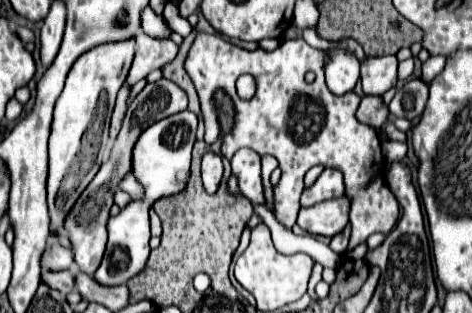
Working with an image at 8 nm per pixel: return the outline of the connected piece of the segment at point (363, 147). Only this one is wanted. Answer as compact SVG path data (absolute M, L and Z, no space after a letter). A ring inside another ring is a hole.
M198 33L188 57L184 61L184 69L188 73L188 77L192 79L198 99L200 99L200 109L202 109L202 117L204 117L204 141L208 145L214 143L214 139L220 137L220 129L216 123L216 113L212 107L212 93L216 89L226 89L236 105L236 117L234 117L234 127L232 131L224 137L224 147L222 147L222 157L232 159L232 155L240 149L240 147L250 147L254 149L258 155L274 155L278 159L278 165L282 169L280 181L278 185L274 185L274 217L286 227L292 229L296 223L296 215L300 209L300 195L304 189L304 175L310 167L314 165L324 165L324 167L334 167L340 169L344 173L344 183L346 183L346 193L350 195L352 201L352 209L350 209L350 223L352 223L352 235L350 235L350 243L348 243L348 251L352 251L356 245L364 243L368 239L368 235L372 233L390 233L392 227L398 221L400 209L398 209L398 201L396 197L390 193L388 185L385 181L384 170L386 160L380 151L380 139L374 133L374 129L370 125L364 125L356 119L356 109L360 103L360 97L356 93L350 95L334 95L324 81L324 63L326 63L326 53L320 49L310 47L300 35L296 39L286 39L282 41L274 51L264 51L264 49L256 49L256 51L246 51L238 45L232 45L228 41L224 41L220 35L208 35L208 33ZM312 71L316 73L316 79L312 83L306 81L306 73ZM240 75L252 75L256 79L256 93L252 99L240 99L236 93L236 79Z

